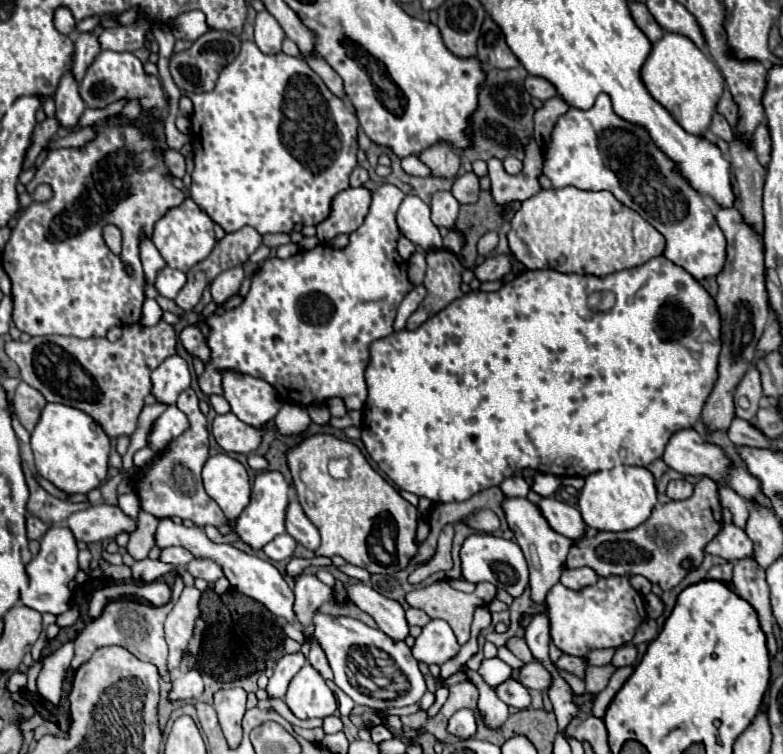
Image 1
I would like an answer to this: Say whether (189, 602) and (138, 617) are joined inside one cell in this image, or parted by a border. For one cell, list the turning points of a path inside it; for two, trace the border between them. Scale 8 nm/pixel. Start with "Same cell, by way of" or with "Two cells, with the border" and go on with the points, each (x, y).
Two cells, with the border (172, 671), (167, 665), (169, 648), (167, 641), (165, 641), (163, 625), (168, 614), (179, 600), (185, 586)

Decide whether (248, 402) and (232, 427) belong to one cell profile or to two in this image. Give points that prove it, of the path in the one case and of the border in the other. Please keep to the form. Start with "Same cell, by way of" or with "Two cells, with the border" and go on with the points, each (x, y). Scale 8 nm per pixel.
Two cells, with the border (231, 411), (242, 422), (252, 426), (252, 428), (256, 428), (256, 430), (263, 430), (270, 422), (273, 422)

